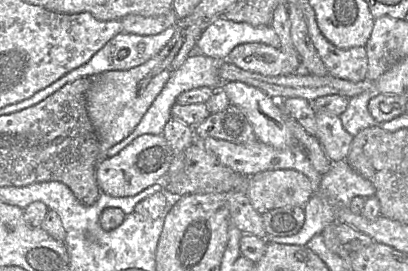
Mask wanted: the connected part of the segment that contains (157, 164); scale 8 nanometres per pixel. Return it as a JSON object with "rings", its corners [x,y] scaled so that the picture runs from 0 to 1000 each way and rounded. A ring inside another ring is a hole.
{"rings":[[[346,498],[279,579],[250,583],[233,657],[248,708],[277,727],[316,727],[397,672],[412,638],[422,561],[400,498]]]}

